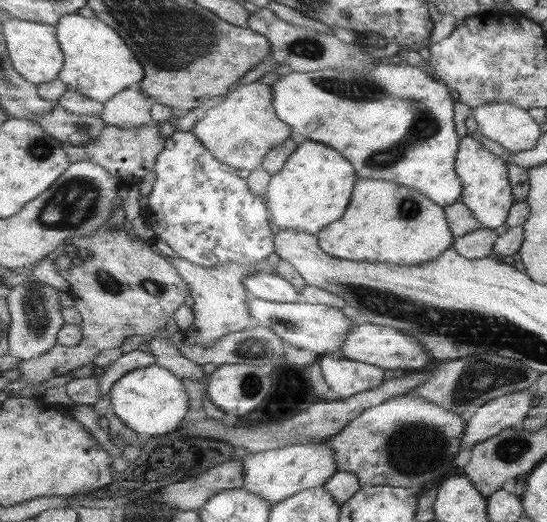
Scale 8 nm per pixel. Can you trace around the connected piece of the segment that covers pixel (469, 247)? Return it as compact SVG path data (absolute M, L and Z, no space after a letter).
M482 227L464 238L456 238L453 249L467 258L483 258L495 256L494 245L501 231Z

